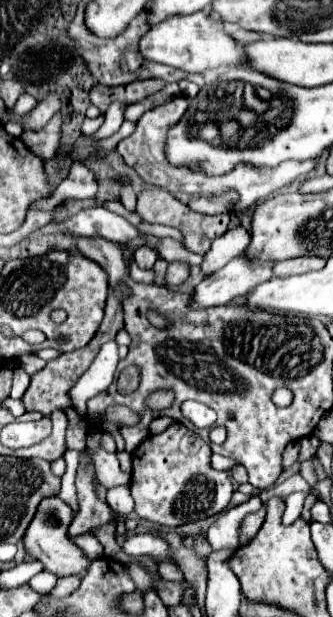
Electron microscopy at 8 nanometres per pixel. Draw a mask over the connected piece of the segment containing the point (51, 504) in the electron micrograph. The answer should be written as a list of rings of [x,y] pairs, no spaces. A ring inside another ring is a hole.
[[[52,496],[52,498],[46,498],[44,502],[40,502],[38,506],[38,512],[34,514],[34,520],[30,522],[26,534],[24,534],[24,548],[26,548],[26,554],[30,558],[36,558],[40,562],[44,562],[46,570],[56,574],[58,578],[62,576],[84,576],[90,568],[90,558],[74,544],[66,538],[66,530],[68,530],[68,524],[70,524],[70,514],[72,510],[58,498],[58,496]]]

